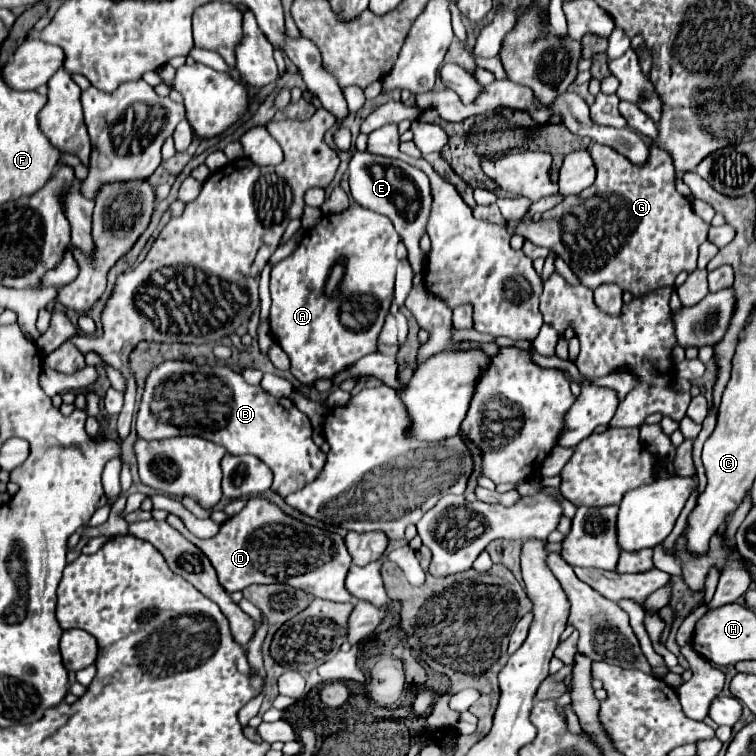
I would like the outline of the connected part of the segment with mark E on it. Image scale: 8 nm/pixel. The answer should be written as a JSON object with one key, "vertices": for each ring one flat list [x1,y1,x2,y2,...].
{"vertices":[[355,152,349,162,349,186,351,196,357,204,377,214,383,214,393,222,395,230,403,238,403,244,407,246,409,264,413,266,415,272,421,272,425,254,419,248,419,238,425,232,427,216,431,210,429,178,421,170,405,164,403,160,375,156,371,152]]}

